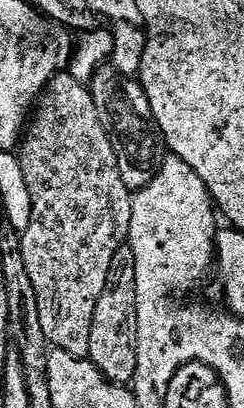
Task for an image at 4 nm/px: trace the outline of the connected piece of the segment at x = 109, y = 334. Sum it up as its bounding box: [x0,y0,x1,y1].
[88,251,136,387]

